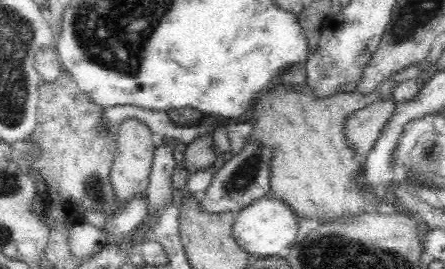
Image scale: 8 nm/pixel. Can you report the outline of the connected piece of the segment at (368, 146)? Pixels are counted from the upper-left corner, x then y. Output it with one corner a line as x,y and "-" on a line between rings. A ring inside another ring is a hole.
392,97
378,99
373,104
356,110
346,118
343,127
346,141
353,147
359,162
362,162
365,154
373,148
382,128
386,126
389,117
394,113
396,104
397,102

